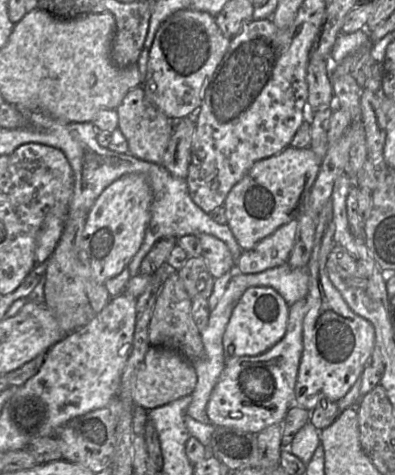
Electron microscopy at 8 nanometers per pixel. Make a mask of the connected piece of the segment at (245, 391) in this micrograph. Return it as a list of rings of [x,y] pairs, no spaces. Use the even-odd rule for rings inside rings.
[[[306,299],[296,301],[289,308],[286,333],[277,344],[260,355],[226,360],[206,407],[211,424],[258,434],[273,424],[283,422],[288,410],[298,406],[294,388],[303,351],[306,313]]]

